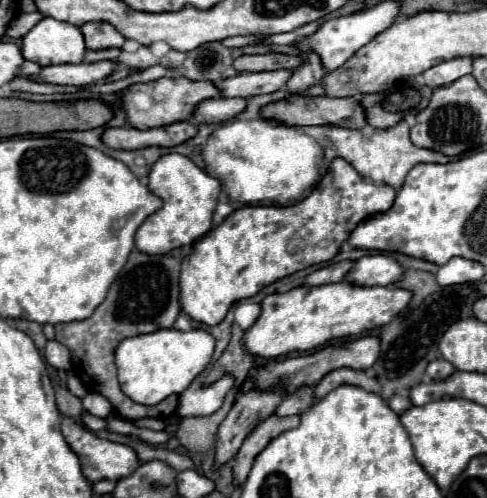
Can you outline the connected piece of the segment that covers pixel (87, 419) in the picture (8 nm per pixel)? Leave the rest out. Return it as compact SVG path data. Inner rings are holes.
M87 412L83 414L82 421L86 427L88 427L91 431L94 432L107 428L105 419L93 416Z

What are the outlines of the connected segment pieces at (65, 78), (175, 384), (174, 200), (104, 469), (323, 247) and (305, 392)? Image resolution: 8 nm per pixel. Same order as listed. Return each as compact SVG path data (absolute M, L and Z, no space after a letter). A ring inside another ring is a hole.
M94 62L94 64L58 64L58 66L44 66L38 74L40 82L46 84L94 84L104 80L112 70L116 68L116 62Z
M156 330L152 334L140 334L134 338L124 338L116 348L116 366L118 366L118 382L122 392L132 398L136 404L158 404L172 394L182 394L192 380L210 364L214 352L214 338L206 330Z
M166 154L150 170L150 192L162 198L164 206L148 216L136 232L136 248L150 256L168 254L174 248L194 244L212 228L212 212L218 204L220 182L200 170L190 158L182 154Z
M64 418L62 420L62 434L66 438L66 442L70 444L70 448L78 454L80 464L82 464L82 472L90 482L98 482L98 480L120 480L130 476L142 462L138 458L138 454L126 446L126 444L116 444L110 440L100 440L96 438L88 428L84 428L82 424L78 424L72 418Z
M336 158L330 164L326 176L312 190L312 194L308 198L300 200L298 204L288 206L288 208L278 208L278 206L238 208L222 224L218 224L202 240L198 240L194 244L194 250L182 260L182 272L180 272L182 312L188 314L192 320L202 322L206 326L220 324L224 320L228 308L234 302L256 296L262 288L298 272L298 270L332 260L340 252L340 246L350 238L352 230L362 220L390 210L394 204L394 198L396 198L396 190L392 190L392 186L368 182L356 170L352 170L352 166L348 166L348 162L344 162L342 158Z
M302 386L302 388L296 390L294 394L286 396L286 398L282 400L282 404L276 408L274 414L280 416L280 418L284 418L284 416L292 416L292 414L302 414L302 412L306 412L306 410L312 406L312 400L314 400L312 390L314 390L314 388L310 388L310 386Z

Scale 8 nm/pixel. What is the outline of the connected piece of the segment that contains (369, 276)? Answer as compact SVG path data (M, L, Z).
M376 253L356 260L344 280L356 286L388 286L400 280L402 272L402 266L394 258Z

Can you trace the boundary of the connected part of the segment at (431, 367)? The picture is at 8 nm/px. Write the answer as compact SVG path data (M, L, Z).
M438 358L438 360L434 360L434 362L428 364L426 374L428 374L432 380L440 380L440 378L446 378L448 374L452 374L454 370L456 370L456 368L454 368L450 362L446 362L444 358Z

